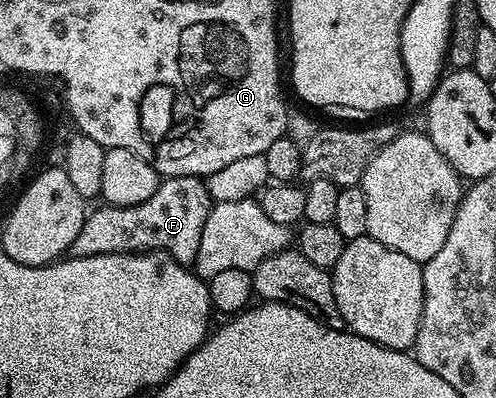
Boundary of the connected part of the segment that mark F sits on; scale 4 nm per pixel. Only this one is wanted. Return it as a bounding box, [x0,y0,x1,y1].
[69,176,212,264]

